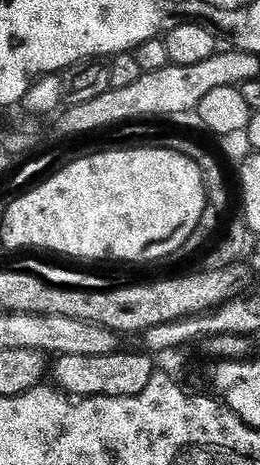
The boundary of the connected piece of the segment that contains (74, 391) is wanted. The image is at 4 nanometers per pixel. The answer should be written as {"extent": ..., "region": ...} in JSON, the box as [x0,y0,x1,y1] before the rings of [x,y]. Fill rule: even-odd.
{"extent":[54,350,158,398],"region":[[[121,350],[114,354],[70,354],[69,356],[59,357],[54,364],[54,372],[56,368],[55,383],[59,385],[63,391],[67,392],[73,398],[83,398],[85,396],[109,396],[110,398],[130,398],[142,394],[142,390],[146,390],[146,386],[150,386],[150,378],[157,375],[158,368],[152,360],[151,355],[145,354],[143,351],[127,352]]]}

